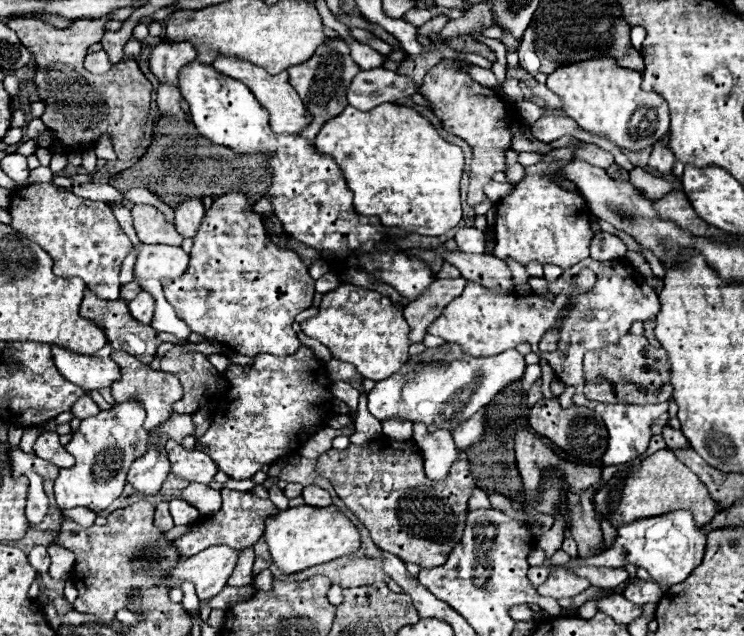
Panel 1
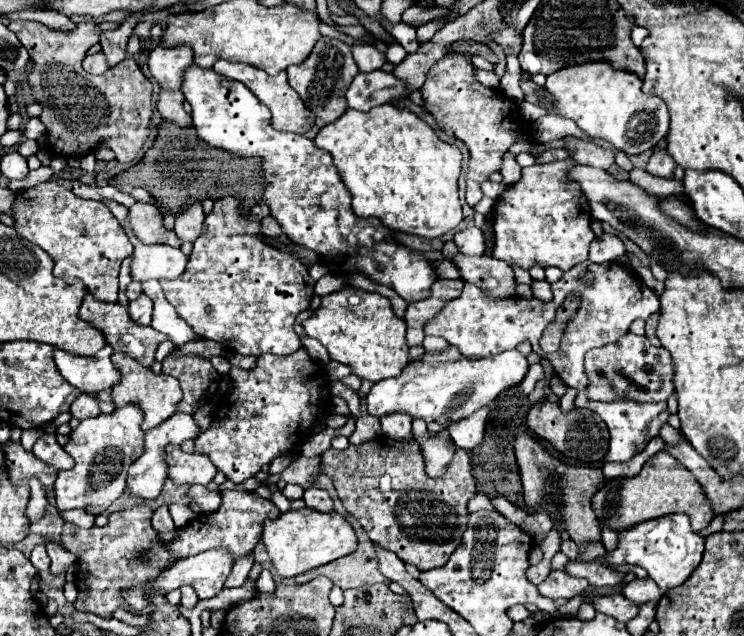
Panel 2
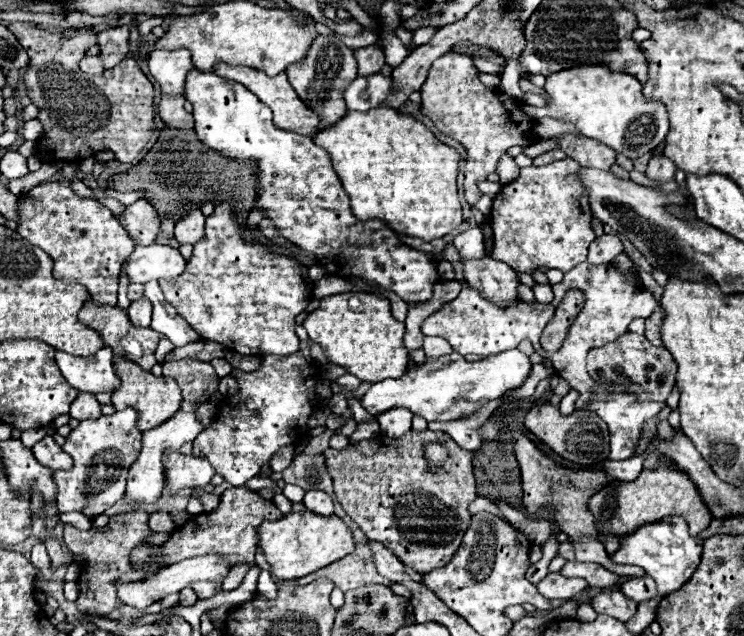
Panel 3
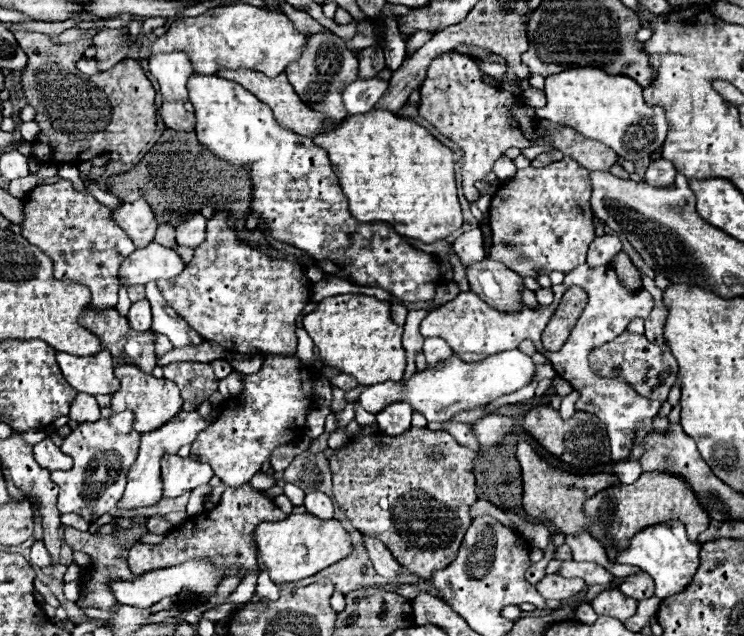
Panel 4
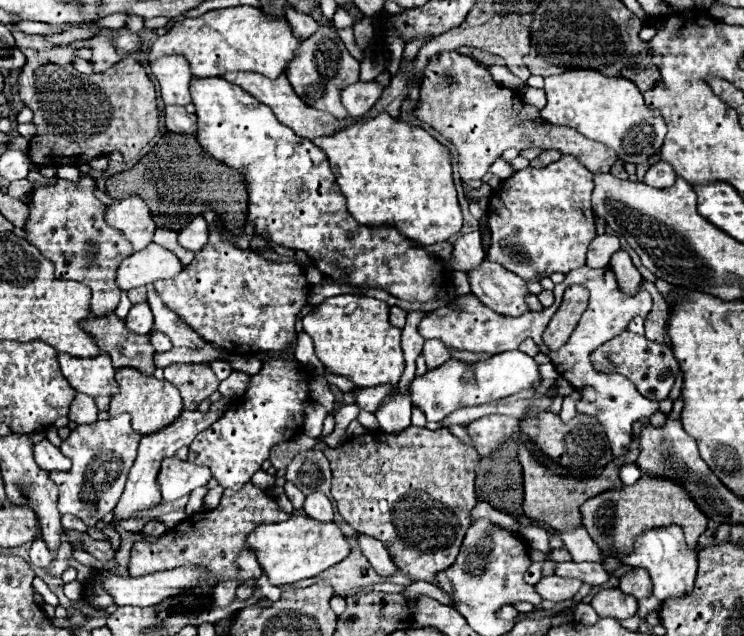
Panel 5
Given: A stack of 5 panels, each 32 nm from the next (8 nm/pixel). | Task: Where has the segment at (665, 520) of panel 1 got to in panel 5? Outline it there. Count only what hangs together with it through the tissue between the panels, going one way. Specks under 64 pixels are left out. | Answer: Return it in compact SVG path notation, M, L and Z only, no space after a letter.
M662 526L652 528L640 534L634 540L634 548L630 554L622 556L622 564L636 564L638 568L644 568L654 582L654 596L662 602L666 598L684 596L690 592L690 586L694 584L696 568L698 568L698 548L690 548L684 540L684 532L680 526Z

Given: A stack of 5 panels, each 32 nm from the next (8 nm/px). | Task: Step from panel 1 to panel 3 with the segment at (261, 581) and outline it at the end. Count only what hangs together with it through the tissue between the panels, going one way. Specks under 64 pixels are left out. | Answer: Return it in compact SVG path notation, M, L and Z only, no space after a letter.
M262 570L257 581L256 599L260 595L264 595L269 599L274 599L277 596L278 586L272 579L271 573L268 570Z

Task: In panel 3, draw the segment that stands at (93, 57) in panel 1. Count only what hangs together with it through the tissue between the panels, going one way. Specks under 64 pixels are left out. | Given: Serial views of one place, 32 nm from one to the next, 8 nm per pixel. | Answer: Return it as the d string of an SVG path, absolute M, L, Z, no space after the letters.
M86 56L82 62L80 62L80 68L88 74L102 74L106 68L102 64L102 58L100 56Z

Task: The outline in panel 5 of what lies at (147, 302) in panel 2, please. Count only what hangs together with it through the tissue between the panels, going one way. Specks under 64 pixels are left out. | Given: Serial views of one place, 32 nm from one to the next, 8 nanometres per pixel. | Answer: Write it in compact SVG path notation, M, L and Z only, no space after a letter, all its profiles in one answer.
M134 304L126 316L128 330L136 334L148 334L152 330L152 312L148 304Z

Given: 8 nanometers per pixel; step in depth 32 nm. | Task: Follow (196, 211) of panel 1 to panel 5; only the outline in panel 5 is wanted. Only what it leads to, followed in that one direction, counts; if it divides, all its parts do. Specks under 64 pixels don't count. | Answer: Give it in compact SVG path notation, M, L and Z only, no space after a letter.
M196 216L190 224L186 224L180 232L178 232L178 242L180 246L198 252L206 242L208 242L208 224L202 216Z

